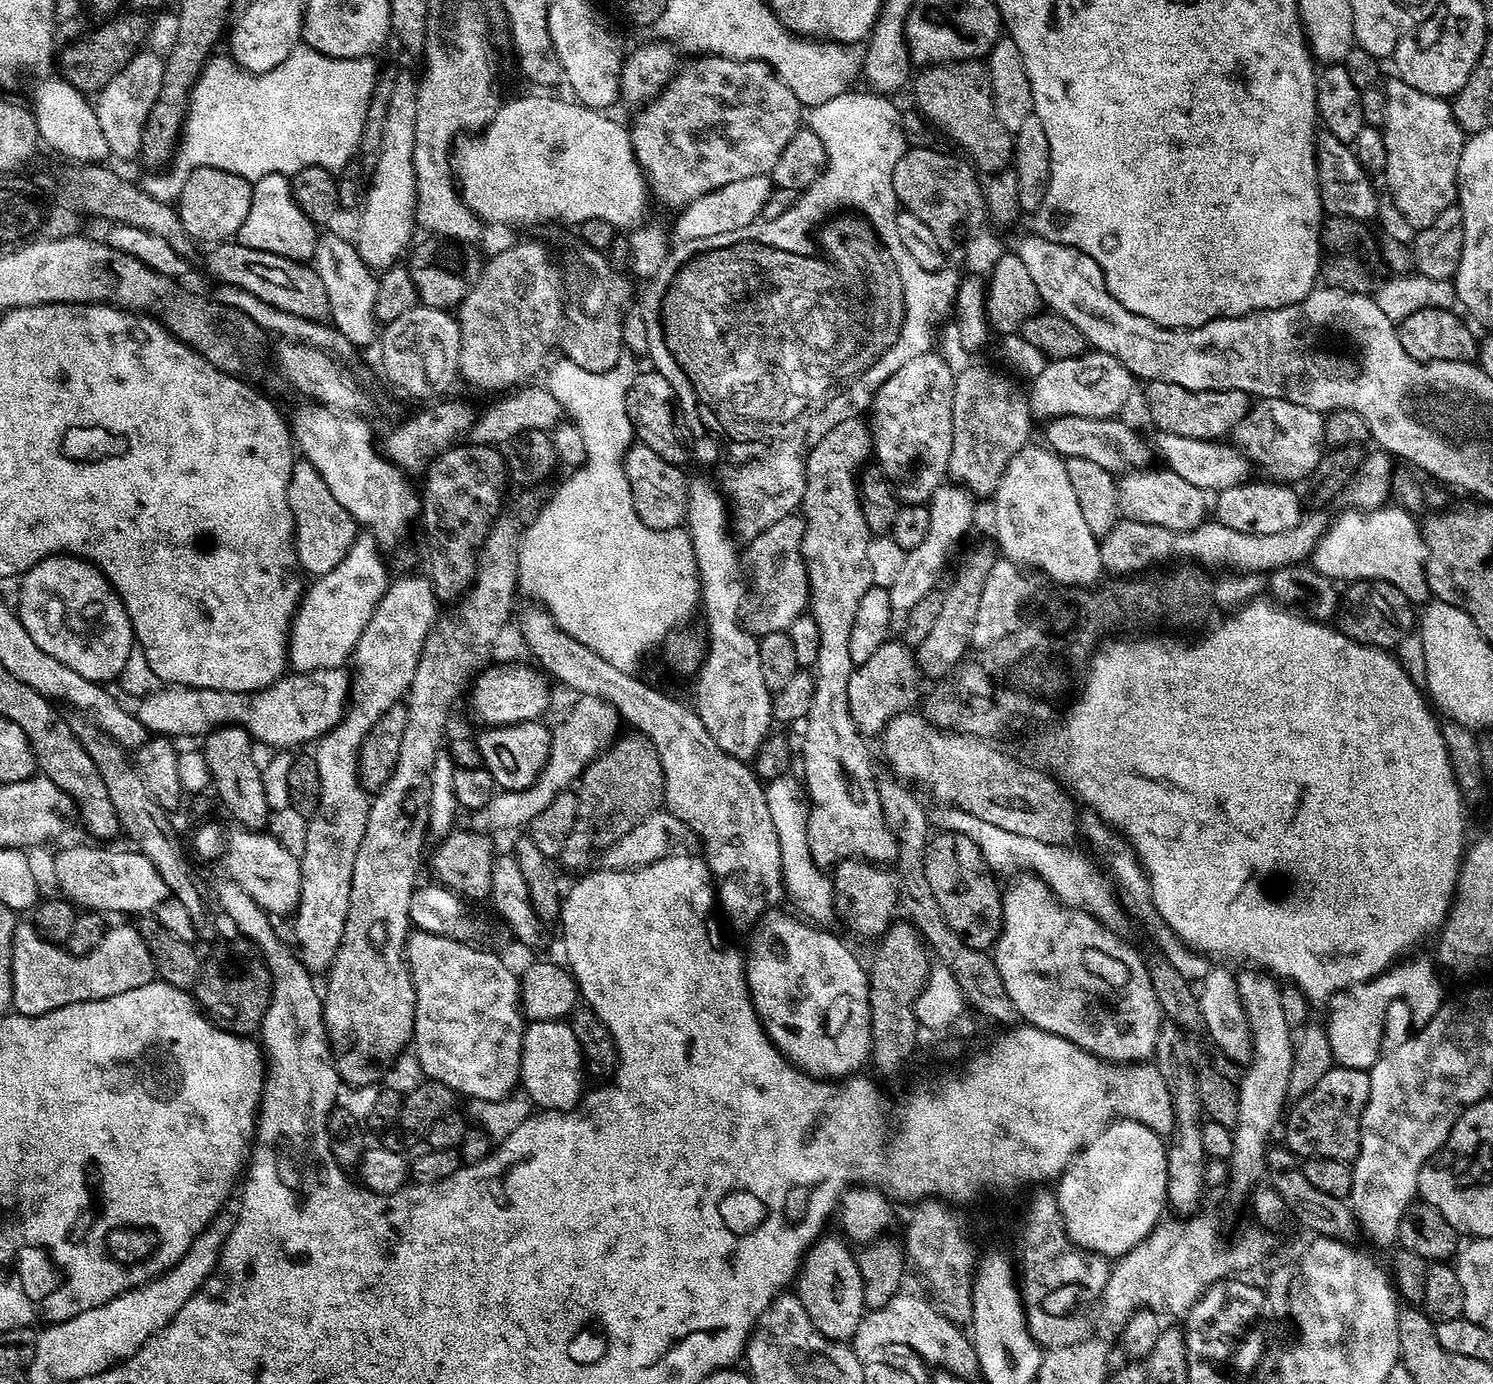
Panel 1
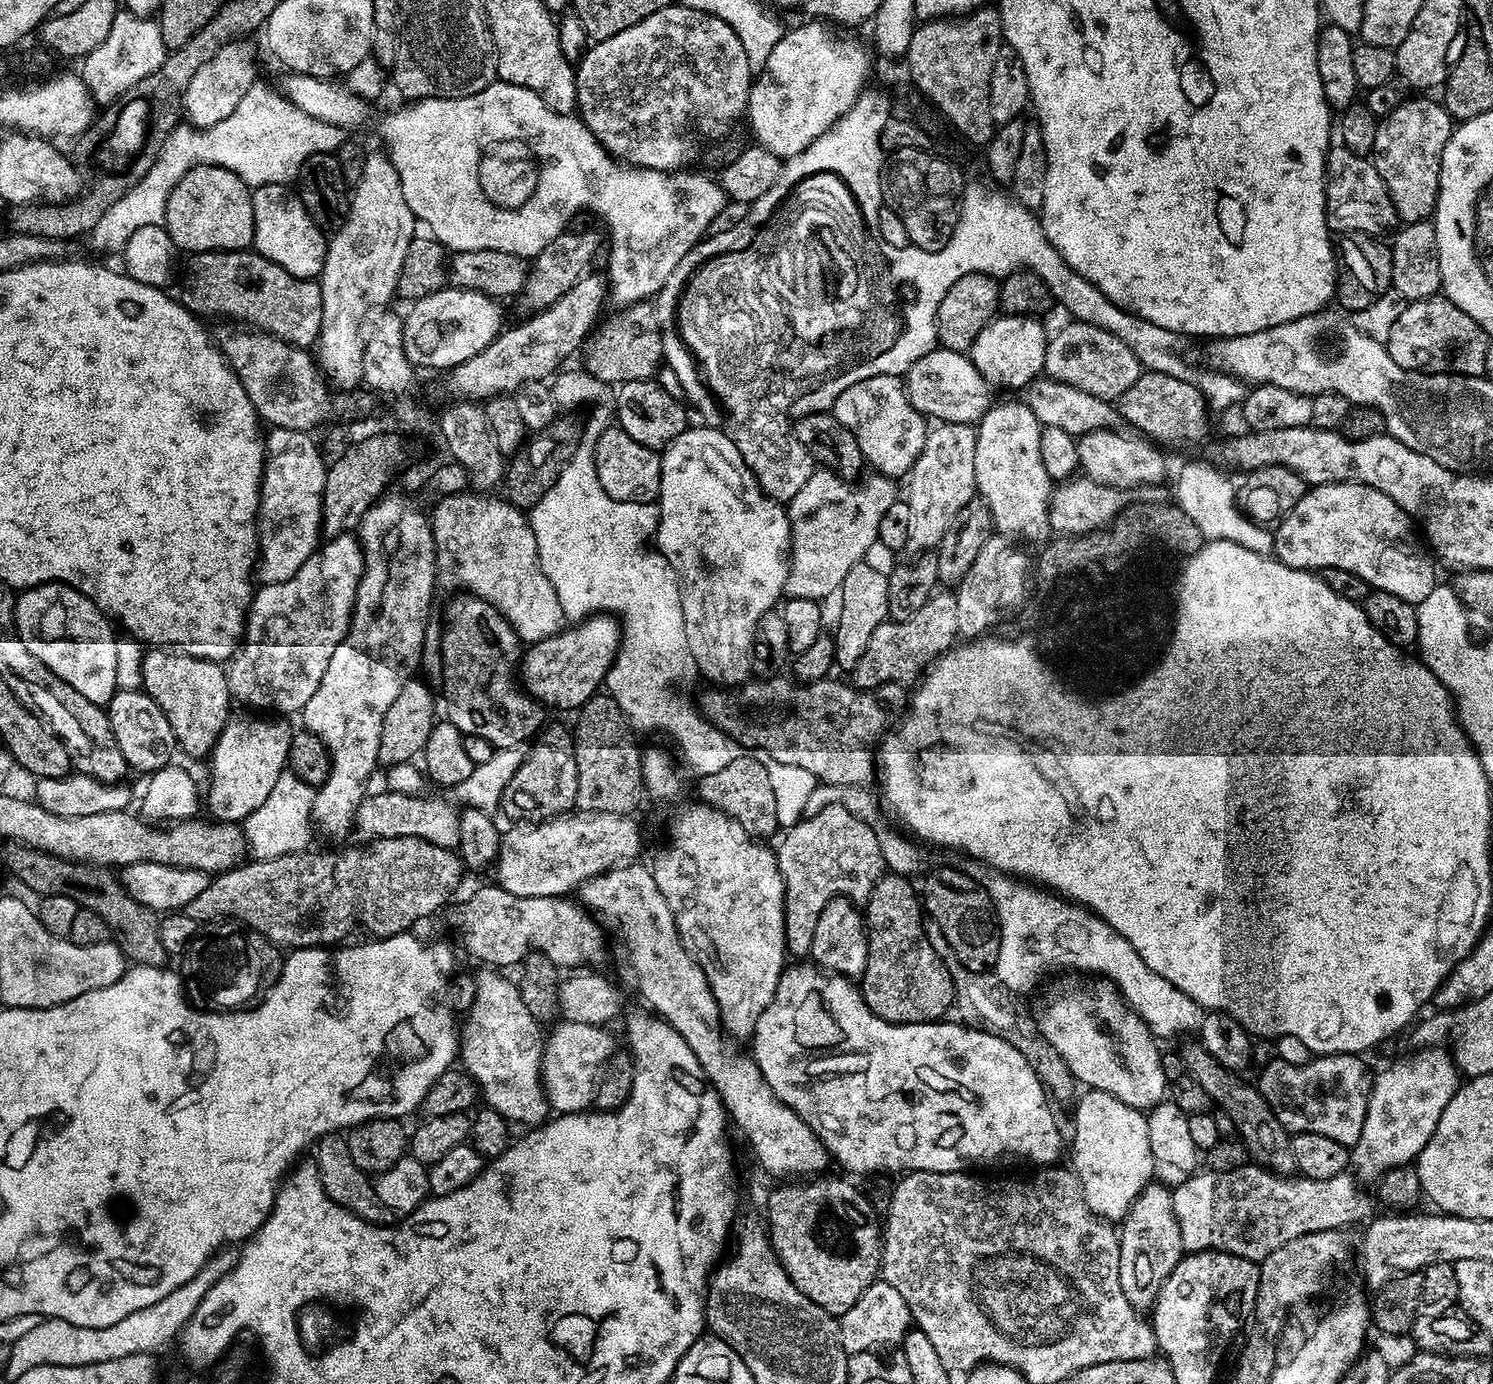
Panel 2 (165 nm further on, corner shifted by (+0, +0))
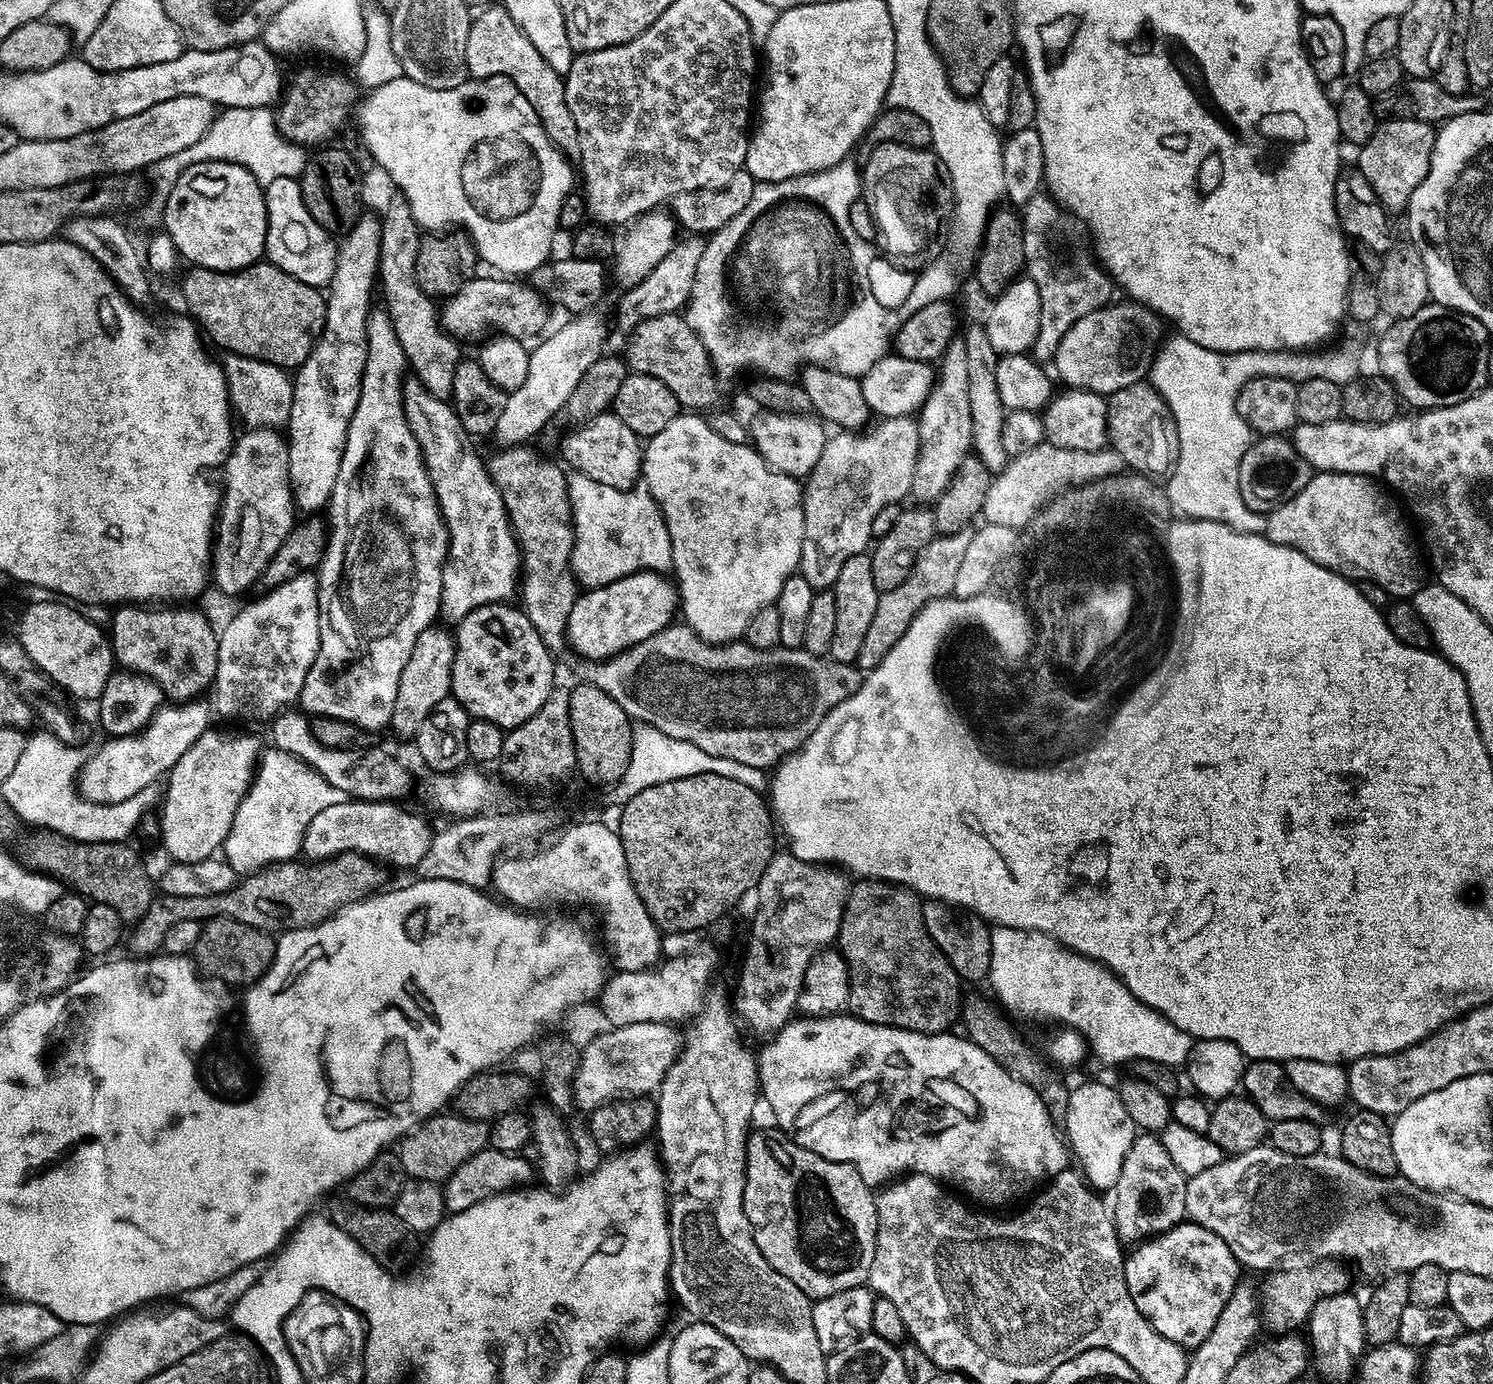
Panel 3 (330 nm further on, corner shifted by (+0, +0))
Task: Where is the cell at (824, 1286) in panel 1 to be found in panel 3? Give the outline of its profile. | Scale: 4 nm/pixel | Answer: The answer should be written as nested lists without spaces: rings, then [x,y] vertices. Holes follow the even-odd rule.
[[[779,1127],[764,1128],[761,1132],[753,1131],[748,1137],[748,1147],[746,1148],[746,1178],[744,1179],[744,1213],[752,1227],[752,1240],[758,1246],[762,1258],[778,1270],[794,1286],[801,1288],[809,1298],[819,1298],[828,1295],[838,1294],[839,1291],[850,1290],[852,1287],[867,1285],[870,1266],[874,1262],[876,1253],[876,1227],[878,1226],[878,1214],[876,1213],[876,1196],[873,1189],[858,1174],[858,1170],[852,1164],[843,1164],[822,1158],[810,1150],[806,1150],[788,1137],[785,1132],[781,1132]]]

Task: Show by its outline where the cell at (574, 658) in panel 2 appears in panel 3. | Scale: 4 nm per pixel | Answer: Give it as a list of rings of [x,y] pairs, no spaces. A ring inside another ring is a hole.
[[[635,572],[610,582],[605,588],[581,591],[572,604],[566,644],[585,661],[599,662],[624,652],[673,623],[678,612],[678,589],[667,575]]]

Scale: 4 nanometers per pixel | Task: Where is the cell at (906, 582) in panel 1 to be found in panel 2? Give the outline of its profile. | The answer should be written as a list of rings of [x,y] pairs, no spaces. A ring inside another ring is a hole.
[[[937,423],[929,431],[922,446],[922,454],[914,462],[912,471],[906,477],[909,510],[909,536],[907,551],[920,554],[935,549],[946,526],[977,495],[974,478],[974,450],[976,449],[976,428],[970,424]]]

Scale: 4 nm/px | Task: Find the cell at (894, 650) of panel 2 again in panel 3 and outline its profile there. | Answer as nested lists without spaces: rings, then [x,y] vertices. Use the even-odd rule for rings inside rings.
[[[967,527],[960,532],[937,534],[918,554],[916,564],[910,570],[906,582],[894,586],[894,590],[882,592],[878,602],[878,610],[874,610],[874,618],[866,630],[866,638],[862,642],[862,650],[858,654],[856,664],[861,669],[871,670],[878,667],[882,658],[906,634],[910,622],[922,611],[925,604],[932,600],[943,600],[952,596],[954,581],[958,579],[958,566],[962,566],[962,558],[966,554],[966,546],[970,546],[973,529]]]

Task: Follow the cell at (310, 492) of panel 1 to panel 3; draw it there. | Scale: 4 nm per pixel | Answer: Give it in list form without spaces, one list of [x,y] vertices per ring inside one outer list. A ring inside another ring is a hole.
[[[251,428],[235,437],[232,449],[222,462],[224,490],[221,489],[216,519],[216,537],[213,539],[210,578],[224,594],[240,594],[259,581],[261,573],[278,554],[278,546],[286,542],[288,532],[280,520],[294,512],[288,483],[288,446],[285,437],[274,428]]]

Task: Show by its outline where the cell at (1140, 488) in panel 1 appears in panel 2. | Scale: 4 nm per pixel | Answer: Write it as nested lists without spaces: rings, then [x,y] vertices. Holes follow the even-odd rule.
[[[1100,428],[1096,432],[1088,432],[1085,436],[1079,437],[1075,441],[1077,452],[1076,463],[1079,471],[1089,480],[1105,484],[1106,486],[1114,486],[1115,488],[1135,490],[1135,488],[1148,488],[1151,484],[1162,483],[1164,480],[1164,456],[1160,452],[1163,451],[1147,439],[1139,438],[1134,434],[1132,434],[1132,437],[1123,436],[1122,433],[1123,431],[1120,430]]]

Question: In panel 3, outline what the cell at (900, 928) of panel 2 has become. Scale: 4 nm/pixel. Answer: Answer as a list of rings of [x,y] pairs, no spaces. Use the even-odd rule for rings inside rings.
[[[857,879],[849,887],[848,900],[845,902],[844,912],[841,914],[841,926],[838,937],[838,951],[848,964],[848,982],[850,984],[850,994],[848,995],[848,1008],[851,1015],[857,1016],[860,1020],[865,1020],[871,1024],[885,1024],[891,1028],[905,1028],[911,1032],[948,1032],[951,1024],[957,1023],[962,1012],[962,995],[960,987],[962,981],[954,966],[944,956],[944,951],[937,946],[934,938],[926,930],[924,925],[924,904],[921,897],[917,896],[911,888],[902,888],[899,884],[888,884],[884,880]]]

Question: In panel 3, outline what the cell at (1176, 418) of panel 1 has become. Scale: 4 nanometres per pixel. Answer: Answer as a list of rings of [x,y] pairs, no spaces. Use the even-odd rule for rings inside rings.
[[[1141,382],[1135,384],[1134,386],[1126,386],[1126,390],[1118,390],[1117,392],[1111,393],[1107,397],[1108,402],[1108,433],[1111,447],[1115,448],[1118,454],[1122,454],[1122,458],[1124,459],[1125,465],[1129,469],[1135,470],[1145,476],[1151,476],[1153,478],[1164,478],[1171,473],[1172,469],[1176,467],[1176,459],[1178,458],[1178,454],[1180,453],[1180,438],[1178,436],[1178,430],[1176,429],[1176,419],[1172,417],[1172,411],[1168,408],[1168,404],[1160,396],[1160,393],[1156,391],[1155,388],[1152,387],[1151,383]]]

